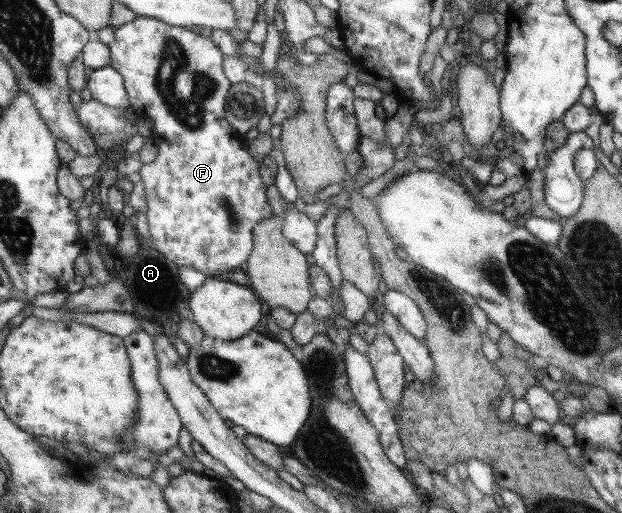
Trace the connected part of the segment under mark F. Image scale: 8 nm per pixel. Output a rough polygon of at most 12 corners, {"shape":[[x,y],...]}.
{"shape":[[138,16],[110,66],[161,149],[150,242],[208,277],[271,218],[224,53]]}

